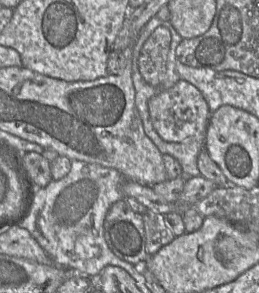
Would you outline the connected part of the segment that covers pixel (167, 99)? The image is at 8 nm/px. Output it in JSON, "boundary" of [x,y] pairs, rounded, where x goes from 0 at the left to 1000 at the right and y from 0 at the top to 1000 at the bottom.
{"boundary":[[[695,273],[571,345],[575,392],[610,461],[645,485],[707,485],[761,457],[795,457],[815,386],[776,314],[737,283]]]}

